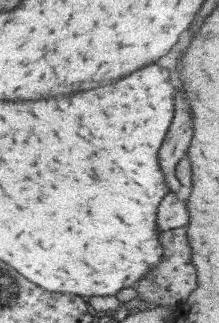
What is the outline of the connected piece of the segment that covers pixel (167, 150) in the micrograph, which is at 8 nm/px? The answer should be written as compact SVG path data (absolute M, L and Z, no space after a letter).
M182 92L176 94L174 98L174 118L172 124L162 140L162 148L158 148L158 166L164 174L164 182L170 188L170 192L178 190L178 180L174 178L174 168L178 158L186 152L190 136L192 136L192 128L190 128L190 114L188 114L188 106L182 100Z

